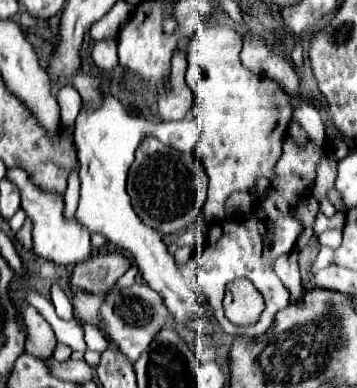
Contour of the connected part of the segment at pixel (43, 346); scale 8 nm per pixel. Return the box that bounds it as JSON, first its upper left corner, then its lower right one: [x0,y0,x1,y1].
[23,306,57,358]

